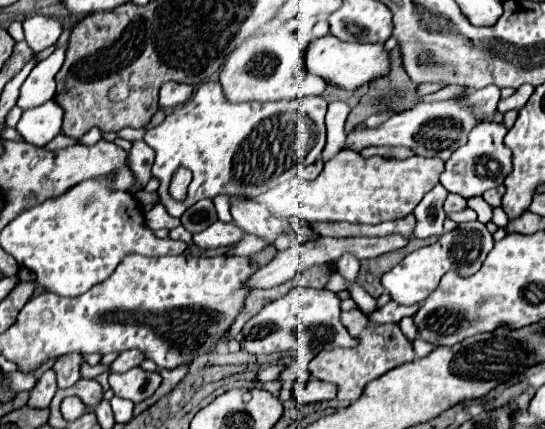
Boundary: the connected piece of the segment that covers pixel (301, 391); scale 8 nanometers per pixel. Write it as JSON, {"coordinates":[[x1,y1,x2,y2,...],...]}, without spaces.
{"coordinates":[[316,379,296,381,294,383,294,397,300,403,318,403,318,401,334,399,336,397,336,387,328,385,324,381,316,381]]}

